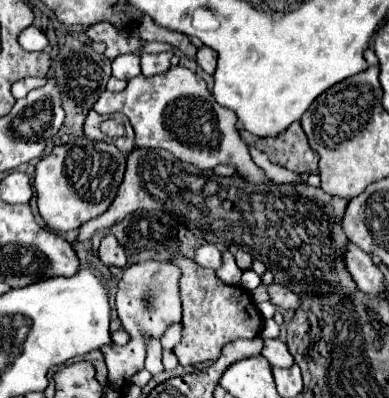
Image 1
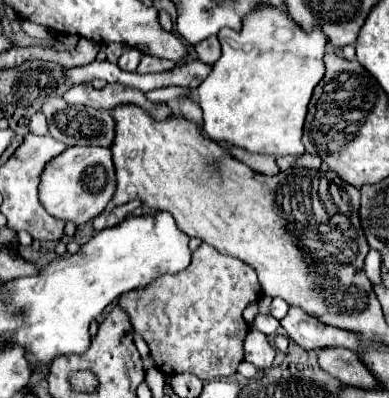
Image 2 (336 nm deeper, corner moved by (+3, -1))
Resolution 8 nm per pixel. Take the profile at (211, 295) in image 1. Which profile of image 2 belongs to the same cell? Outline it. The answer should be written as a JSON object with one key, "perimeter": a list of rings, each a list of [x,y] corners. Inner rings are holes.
{"perimeter":[[[201,243],[193,251],[191,265],[175,275],[165,275],[147,285],[145,289],[135,289],[119,297],[117,305],[127,313],[133,329],[147,341],[153,359],[157,361],[157,369],[165,375],[175,373],[195,373],[203,381],[211,379],[227,379],[237,373],[239,363],[243,361],[243,339],[247,333],[247,323],[241,313],[249,303],[257,303],[261,299],[261,287],[257,281],[257,273],[249,269],[243,261],[235,257],[225,257],[217,253],[211,245]]]}

